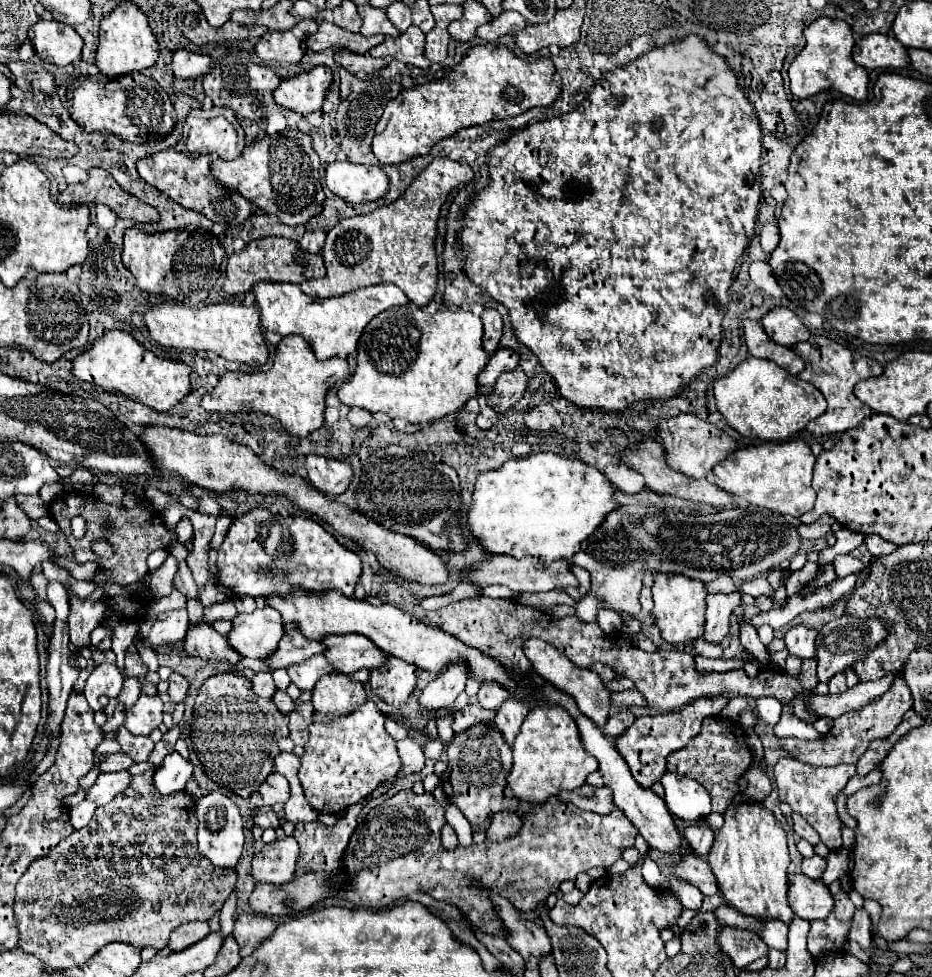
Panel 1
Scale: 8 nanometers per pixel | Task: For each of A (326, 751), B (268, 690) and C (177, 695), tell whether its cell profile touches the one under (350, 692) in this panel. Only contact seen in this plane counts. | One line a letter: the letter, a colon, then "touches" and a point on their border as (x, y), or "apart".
A: touches (343, 715)
B: apart
C: apart

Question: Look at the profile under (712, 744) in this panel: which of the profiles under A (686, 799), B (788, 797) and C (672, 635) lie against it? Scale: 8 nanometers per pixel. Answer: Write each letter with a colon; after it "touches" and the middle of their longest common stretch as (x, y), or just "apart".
A: touches (697, 782)
B: apart
C: apart

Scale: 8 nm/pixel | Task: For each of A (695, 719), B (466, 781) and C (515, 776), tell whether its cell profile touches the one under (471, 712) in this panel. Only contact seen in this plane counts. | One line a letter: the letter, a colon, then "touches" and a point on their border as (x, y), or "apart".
A: apart
B: touches (473, 725)
C: apart

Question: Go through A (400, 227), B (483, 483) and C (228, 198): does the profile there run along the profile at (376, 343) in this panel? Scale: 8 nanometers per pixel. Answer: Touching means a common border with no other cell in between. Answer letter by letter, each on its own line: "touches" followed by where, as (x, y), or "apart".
A: touches (415, 304)
B: apart
C: apart

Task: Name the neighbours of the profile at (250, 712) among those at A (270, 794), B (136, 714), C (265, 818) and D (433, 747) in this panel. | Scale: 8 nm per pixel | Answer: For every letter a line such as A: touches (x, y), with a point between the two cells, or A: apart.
A: touches (263, 782)
B: apart
C: apart
D: apart

